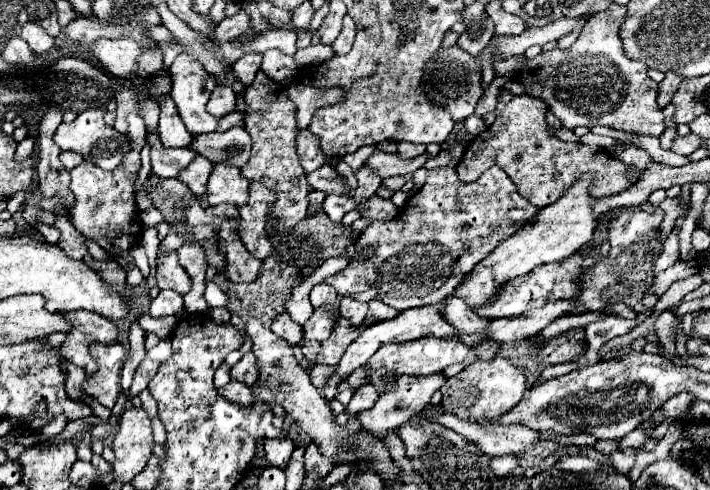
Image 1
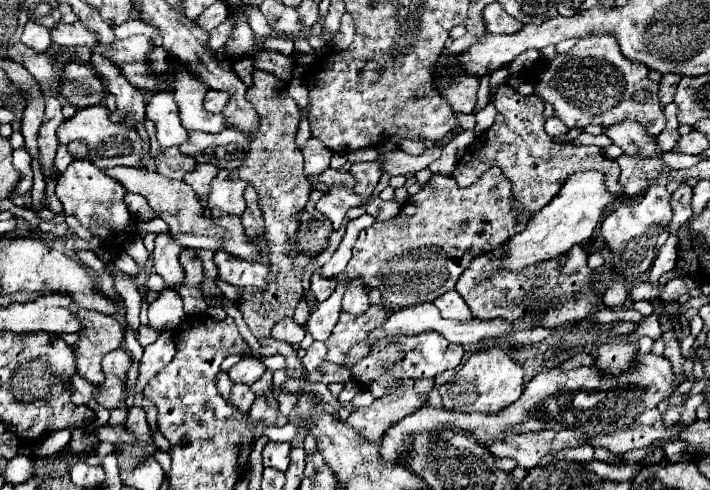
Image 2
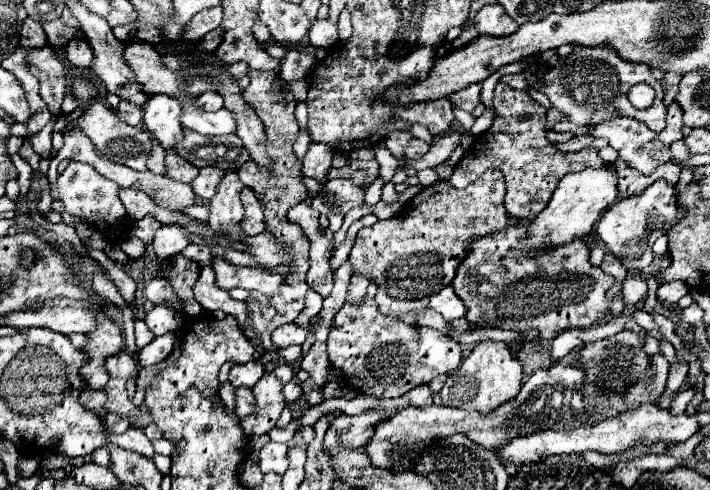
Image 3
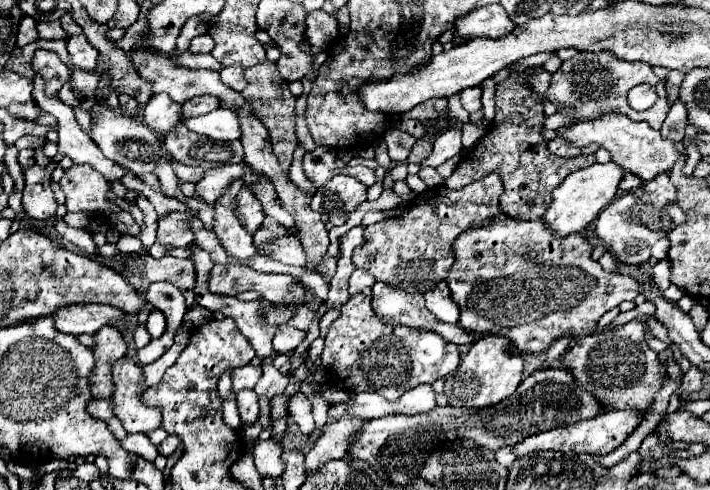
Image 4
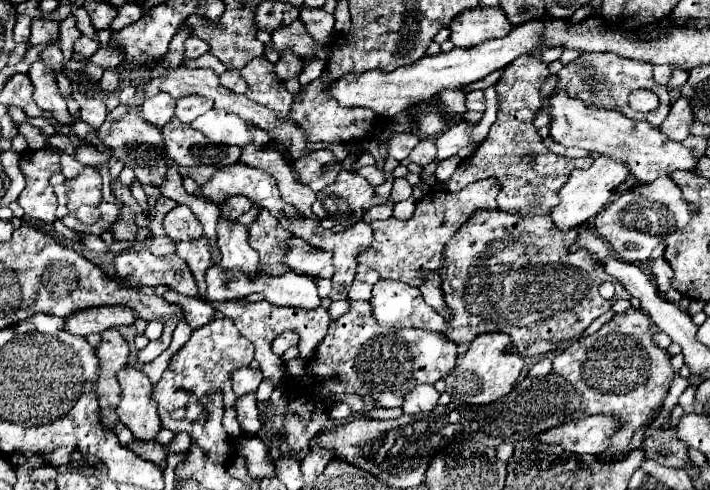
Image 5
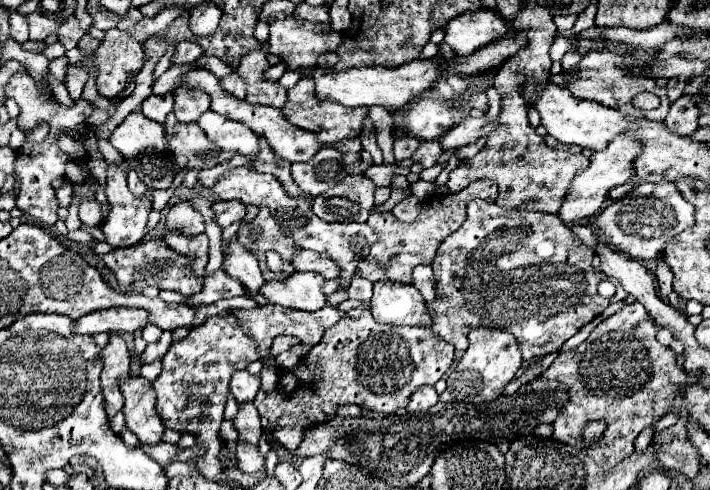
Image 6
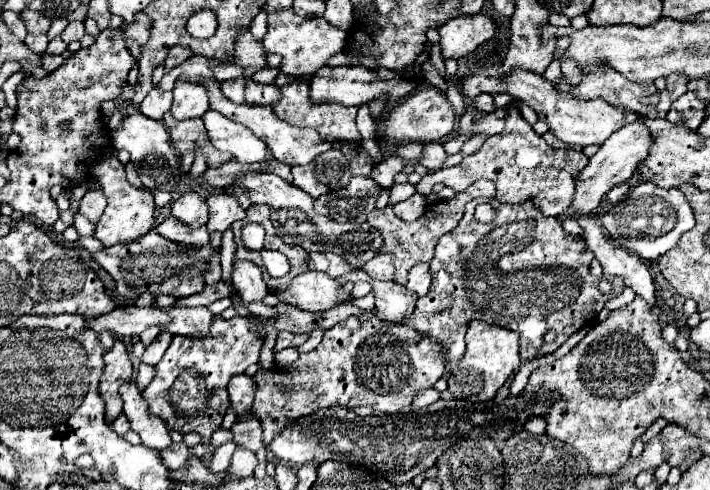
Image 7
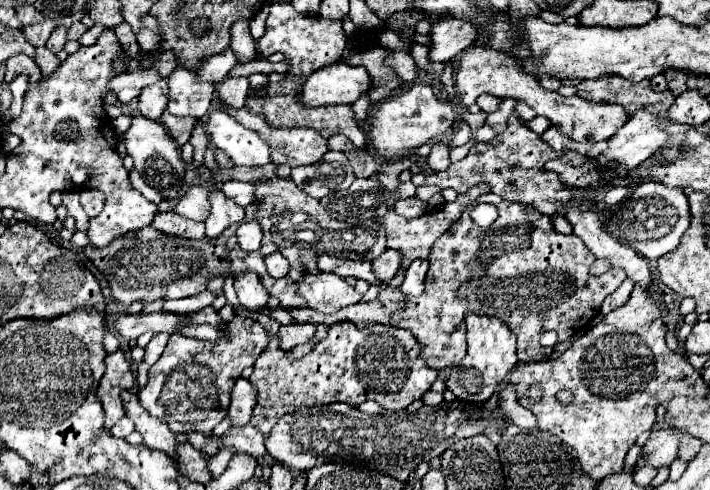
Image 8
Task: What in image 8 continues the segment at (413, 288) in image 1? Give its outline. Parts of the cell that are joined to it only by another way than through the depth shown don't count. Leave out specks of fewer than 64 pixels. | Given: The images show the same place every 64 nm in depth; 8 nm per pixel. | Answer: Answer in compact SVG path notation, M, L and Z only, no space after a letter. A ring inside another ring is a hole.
M476 186L476 188L470 188L466 194L460 194L458 200L446 202L446 204L442 204L440 208L436 208L436 210L424 214L424 216L418 216L418 218L404 218L404 216L400 216L400 214L396 214L394 210L388 210L388 214L386 214L384 218L374 218L374 222L382 224L382 226L386 228L386 236L388 236L386 246L402 252L402 264L410 264L410 262L414 262L416 258L426 260L428 254L430 254L432 244L436 242L436 238L438 238L440 234L444 234L444 232L450 228L450 224L454 224L454 222L460 218L462 210L472 202L472 198L478 198L478 196L486 194L486 192L488 192L488 188Z

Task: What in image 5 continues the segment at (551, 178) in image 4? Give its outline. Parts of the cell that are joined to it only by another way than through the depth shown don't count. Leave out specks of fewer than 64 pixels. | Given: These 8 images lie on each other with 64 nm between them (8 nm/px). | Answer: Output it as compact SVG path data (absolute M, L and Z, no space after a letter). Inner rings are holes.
M532 52L518 56L502 70L500 80L494 84L498 92L498 118L478 150L466 158L464 164L458 166L450 180L444 184L448 192L460 192L472 182L496 178L500 184L500 196L496 198L500 210L520 216L550 214L552 208L560 202L558 192L568 182L572 170L590 168L590 156L574 160L546 150L538 130L532 126L532 120L542 106L540 84L544 84L550 74L548 66L548 62L542 62L542 52Z

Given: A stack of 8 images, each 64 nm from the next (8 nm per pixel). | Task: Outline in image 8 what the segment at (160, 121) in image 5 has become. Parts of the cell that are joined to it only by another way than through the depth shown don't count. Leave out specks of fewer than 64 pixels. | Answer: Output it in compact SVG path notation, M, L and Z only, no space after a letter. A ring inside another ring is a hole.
M160 78L156 84L144 86L138 96L140 114L150 120L158 120L166 108L166 96L168 96L168 86L164 78Z

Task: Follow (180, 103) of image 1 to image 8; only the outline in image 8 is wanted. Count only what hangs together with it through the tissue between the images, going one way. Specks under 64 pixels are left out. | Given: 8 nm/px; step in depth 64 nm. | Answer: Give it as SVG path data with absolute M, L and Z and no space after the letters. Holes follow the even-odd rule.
M216 110L208 116L206 132L210 142L224 150L236 166L266 166L272 162L270 144L224 110Z

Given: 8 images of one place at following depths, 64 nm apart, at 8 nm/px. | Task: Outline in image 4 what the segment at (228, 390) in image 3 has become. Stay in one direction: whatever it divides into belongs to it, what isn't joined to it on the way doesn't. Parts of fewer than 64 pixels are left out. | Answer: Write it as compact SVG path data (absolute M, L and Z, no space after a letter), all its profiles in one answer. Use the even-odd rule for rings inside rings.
M230 394L230 396L224 400L222 410L224 410L224 422L226 422L226 426L232 426L232 430L238 432L240 426L242 426L242 422L240 422L240 416L238 416L236 396L234 396L234 394Z

